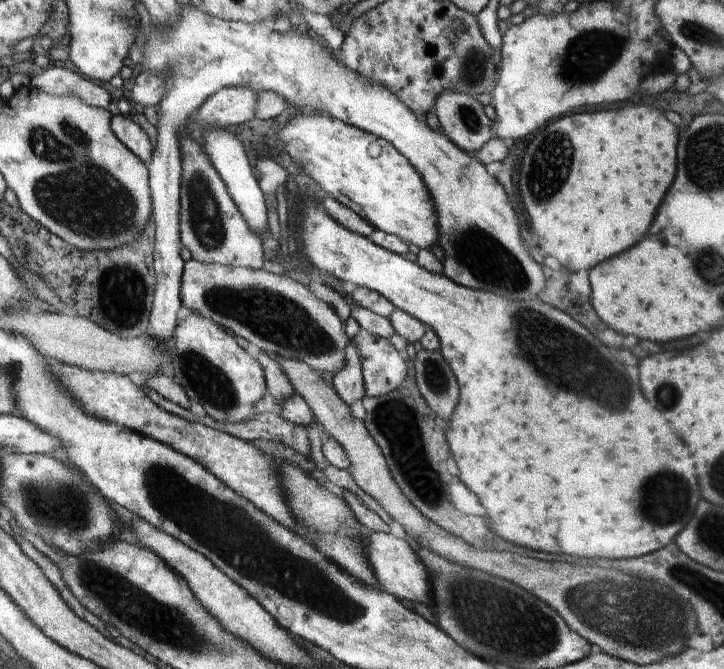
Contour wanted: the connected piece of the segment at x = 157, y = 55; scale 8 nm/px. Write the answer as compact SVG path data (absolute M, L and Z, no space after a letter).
M188 6L182 11L178 24L167 28L151 26L148 40L144 46L144 59L139 70L152 72L152 74L164 74L166 78L166 94L159 102L158 136L156 146L153 148L152 162L148 166L148 176L151 190L152 212L154 212L154 224L156 224L156 242L154 242L154 270L156 284L154 293L154 308L150 314L148 330L145 337L156 344L169 344L176 328L176 316L182 306L180 300L180 282L184 261L180 256L180 248L183 247L179 233L180 188L182 180L182 150L178 142L178 130L180 126L193 117L197 108L204 104L210 96L228 87L250 88L259 93L264 90L278 92L286 102L298 109L318 110L326 112L333 119L341 120L348 125L366 130L390 142L398 152L402 152L414 170L422 176L422 182L426 184L426 190L430 192L430 198L434 202L436 216L438 216L438 240L437 244L443 250L443 273L456 284L466 288L496 293L496 296L509 298L510 300L530 300L536 298L540 290L546 288L546 276L538 262L532 258L529 252L524 250L522 238L518 234L516 214L506 198L506 192L498 180L486 171L483 164L472 154L458 148L450 138L442 132L437 132L426 123L425 117L418 118L404 102L397 99L386 86L382 84L370 84L364 76L358 76L358 72L352 72L341 63L339 57L327 52L322 46L321 39L310 30L298 29L292 26L286 34L280 34L274 30L272 20L264 22L230 22L220 20L212 15L204 14L197 8Z

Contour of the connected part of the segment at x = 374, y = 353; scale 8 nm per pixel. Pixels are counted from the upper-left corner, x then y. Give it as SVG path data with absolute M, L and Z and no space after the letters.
M360 328L352 342L358 348L366 395L379 397L402 386L407 364L388 339Z

